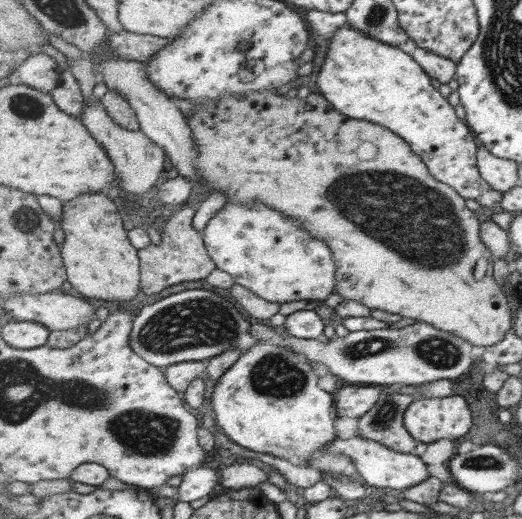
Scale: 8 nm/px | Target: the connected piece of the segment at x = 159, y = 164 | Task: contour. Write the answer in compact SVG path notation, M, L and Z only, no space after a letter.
M91 96L93 102L86 103L81 120L91 131L91 134L102 144L108 155L117 167L116 174L120 177L120 186L128 196L145 196L161 178L161 172L165 171L165 160L168 154L163 146L158 145L149 138L145 131L127 130L119 126L112 115L108 113L108 107L99 98Z

